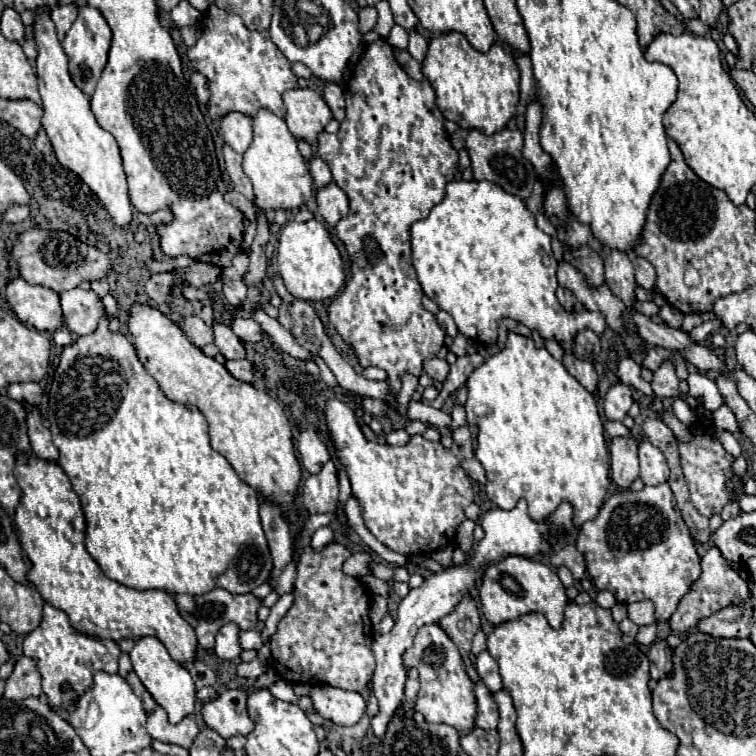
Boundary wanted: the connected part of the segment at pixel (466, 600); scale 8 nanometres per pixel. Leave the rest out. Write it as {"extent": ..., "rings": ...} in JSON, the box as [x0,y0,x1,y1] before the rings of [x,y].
{"extent":[440,594,480,684],"rings":[[[466,594],[458,606],[440,620],[440,626],[444,628],[444,632],[452,638],[452,642],[456,644],[456,648],[460,650],[460,656],[462,656],[462,662],[464,662],[464,668],[470,676],[470,680],[476,684],[478,682],[478,674],[476,674],[476,668],[472,666],[468,654],[470,654],[470,644],[472,644],[472,638],[474,634],[478,632],[480,628],[480,614],[478,614],[478,608],[476,608],[476,602],[470,594]]]}

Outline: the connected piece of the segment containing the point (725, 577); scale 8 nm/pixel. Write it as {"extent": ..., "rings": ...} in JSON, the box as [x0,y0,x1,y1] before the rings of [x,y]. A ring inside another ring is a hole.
{"extent":[668,548,750,634],"rings":[[[708,548],[706,554],[702,556],[700,564],[702,564],[700,578],[690,586],[688,594],[682,596],[682,600],[678,602],[676,612],[668,620],[670,628],[676,634],[684,634],[684,632],[692,630],[698,624],[698,620],[710,616],[710,612],[716,612],[718,608],[724,608],[726,604],[742,604],[748,598],[748,594],[750,594],[750,590],[748,590],[748,582],[750,582],[748,570],[744,566],[728,562],[718,552],[718,548]]]}

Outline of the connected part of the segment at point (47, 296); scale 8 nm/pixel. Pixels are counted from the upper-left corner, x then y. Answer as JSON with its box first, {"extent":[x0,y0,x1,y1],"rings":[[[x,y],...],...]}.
{"extent":[6,278,62,332],"rings":[[[12,278],[6,286],[6,308],[10,308],[24,324],[40,332],[54,332],[62,328],[62,308],[58,294],[52,288],[32,286],[26,280]]]}

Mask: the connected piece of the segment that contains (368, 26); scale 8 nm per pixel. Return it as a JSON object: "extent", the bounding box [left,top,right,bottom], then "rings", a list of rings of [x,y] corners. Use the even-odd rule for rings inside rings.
{"extent":[358,6,378,34],"rings":[[[364,6],[364,8],[358,12],[358,16],[360,16],[360,32],[362,32],[362,34],[370,32],[370,30],[376,26],[378,12],[376,12],[374,6]]]}

